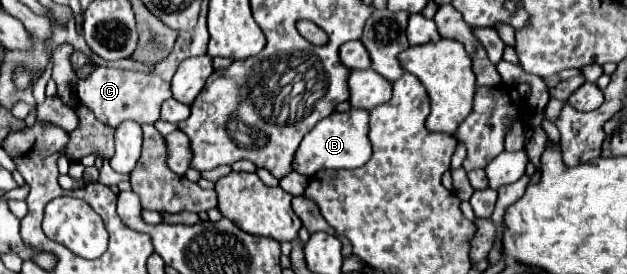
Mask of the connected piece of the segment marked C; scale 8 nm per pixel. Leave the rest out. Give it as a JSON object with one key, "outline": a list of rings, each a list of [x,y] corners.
{"outline":[[[97,65],[95,71],[87,79],[79,79],[77,97],[83,105],[87,105],[101,123],[117,127],[121,121],[135,121],[155,123],[159,119],[161,103],[171,97],[171,85],[157,77],[155,73],[141,73],[141,71],[125,71],[113,67]]]}

